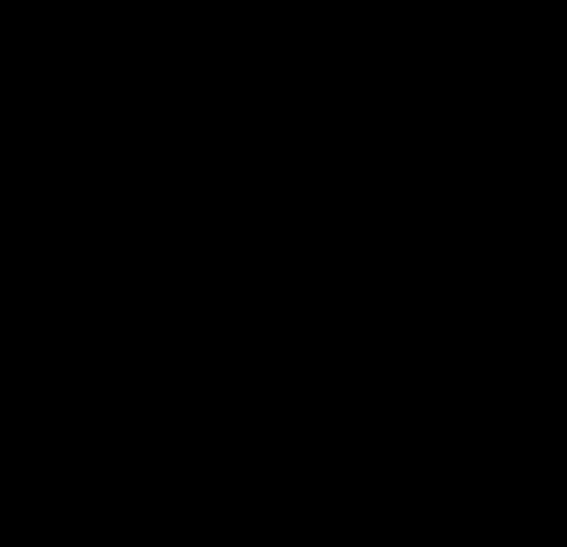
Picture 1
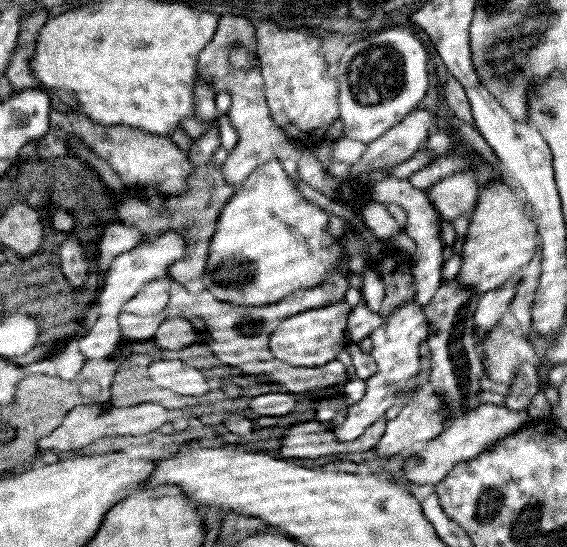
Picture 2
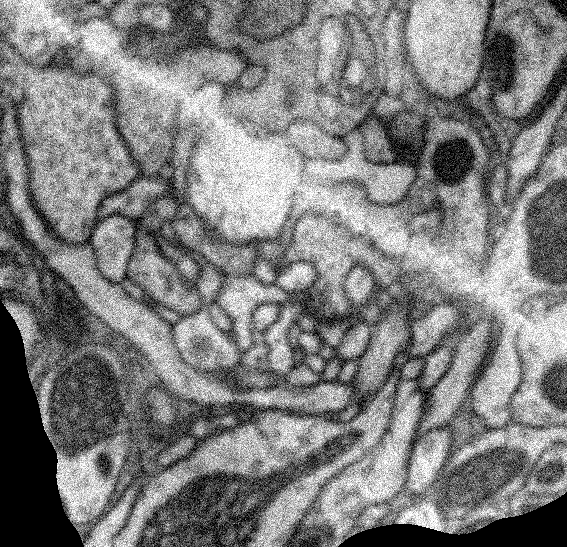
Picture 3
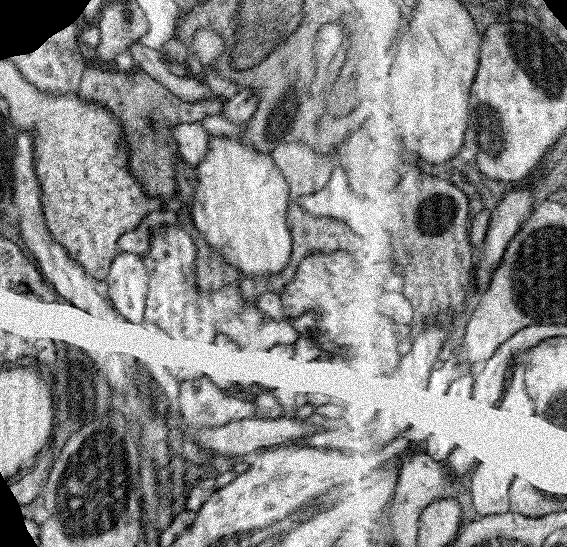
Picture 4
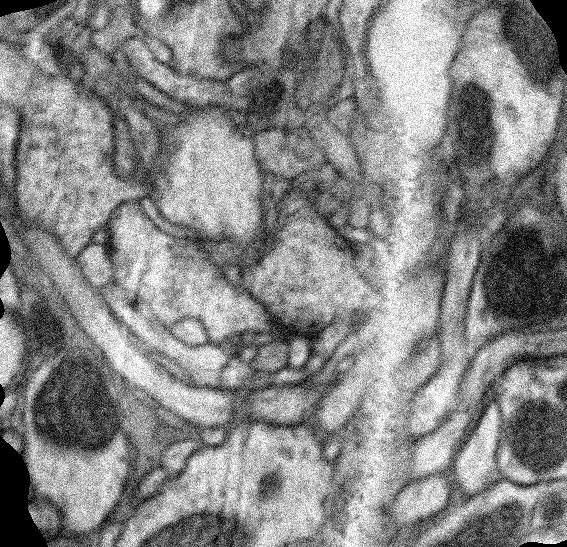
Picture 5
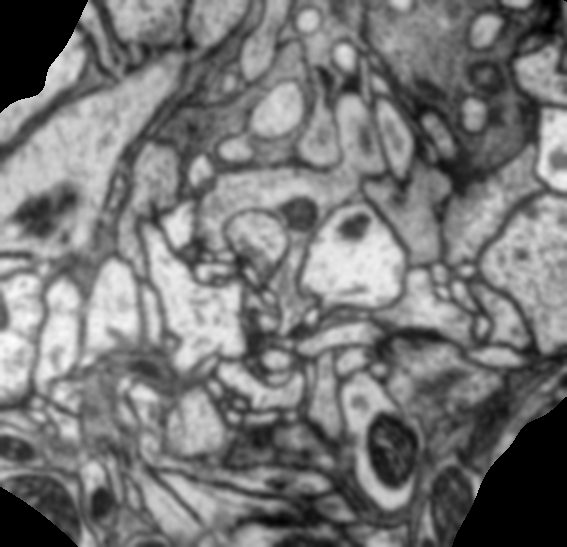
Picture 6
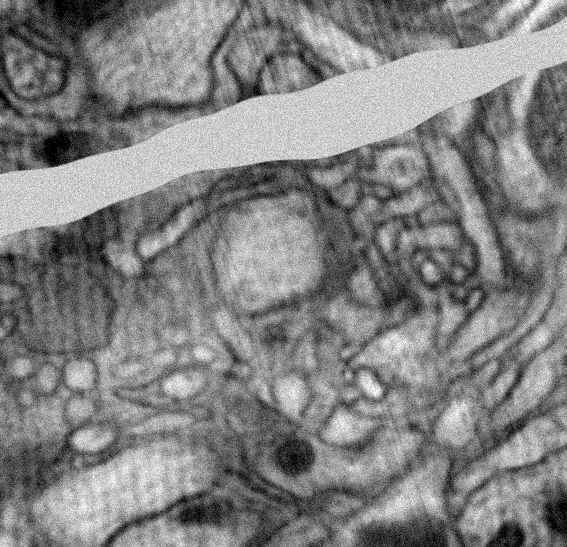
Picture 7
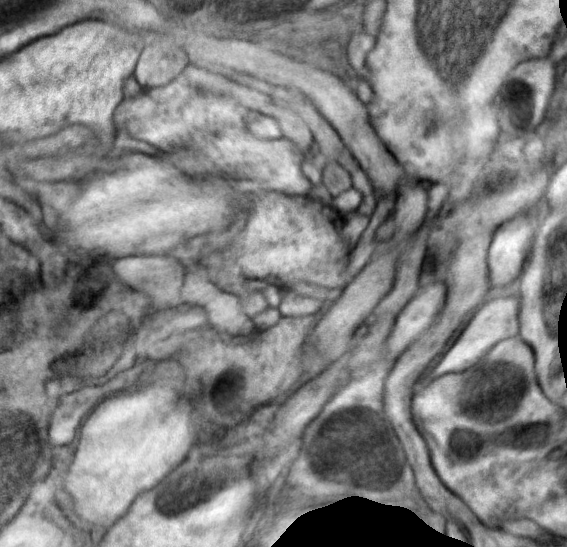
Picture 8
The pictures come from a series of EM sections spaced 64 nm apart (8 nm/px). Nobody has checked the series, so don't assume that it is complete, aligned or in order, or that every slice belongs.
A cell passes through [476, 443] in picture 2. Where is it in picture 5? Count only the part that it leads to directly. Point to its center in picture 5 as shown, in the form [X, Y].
[476, 469]

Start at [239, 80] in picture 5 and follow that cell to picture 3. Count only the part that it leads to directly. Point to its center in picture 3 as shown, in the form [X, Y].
[255, 74]

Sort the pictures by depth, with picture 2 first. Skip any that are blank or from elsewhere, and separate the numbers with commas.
2, 6, 7, 3, 4, 8, 5

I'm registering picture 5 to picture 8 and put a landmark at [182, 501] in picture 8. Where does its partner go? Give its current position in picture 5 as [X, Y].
[478, 110]

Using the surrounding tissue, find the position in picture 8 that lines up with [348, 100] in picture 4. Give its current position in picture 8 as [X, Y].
[123, 332]

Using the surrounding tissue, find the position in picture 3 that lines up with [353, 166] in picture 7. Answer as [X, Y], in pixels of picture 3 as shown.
[184, 301]

